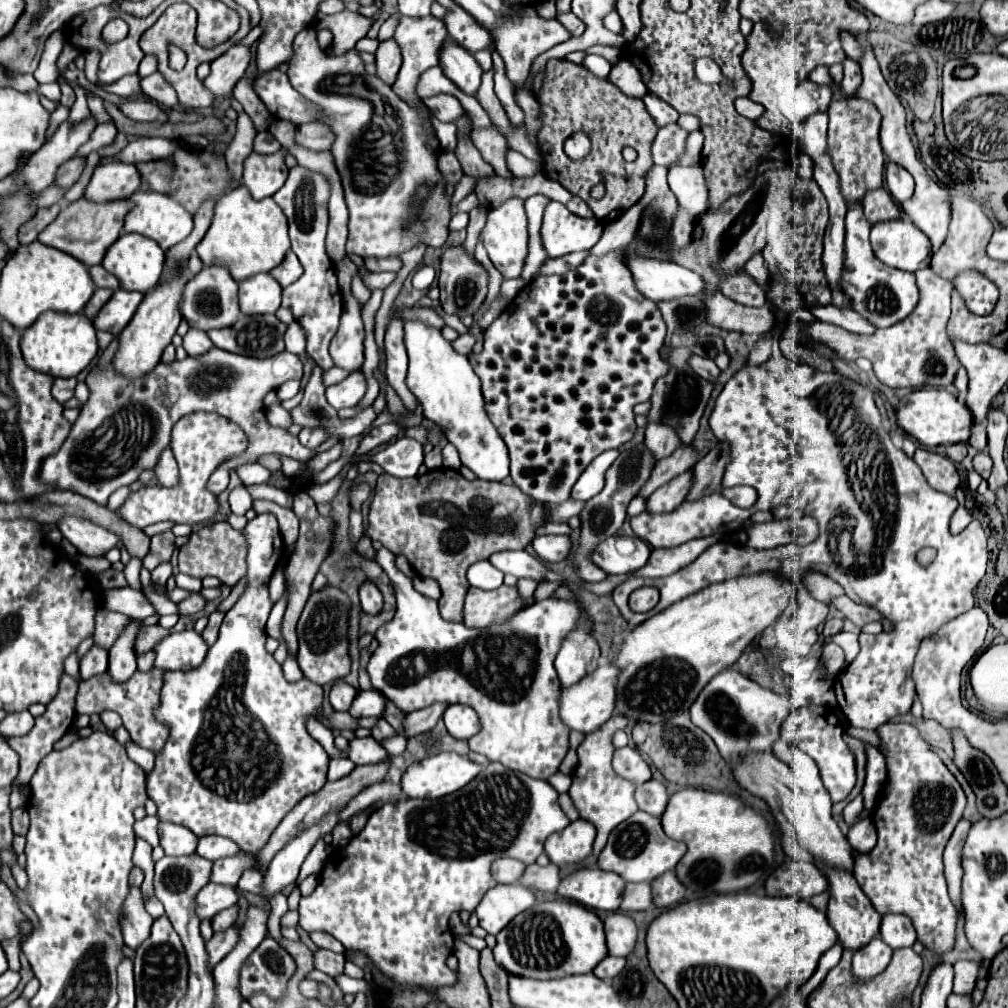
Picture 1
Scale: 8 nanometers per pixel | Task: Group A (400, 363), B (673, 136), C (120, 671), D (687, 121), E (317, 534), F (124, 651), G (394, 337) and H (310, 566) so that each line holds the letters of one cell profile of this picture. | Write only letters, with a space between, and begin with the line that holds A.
A G
B
C F
D
E H

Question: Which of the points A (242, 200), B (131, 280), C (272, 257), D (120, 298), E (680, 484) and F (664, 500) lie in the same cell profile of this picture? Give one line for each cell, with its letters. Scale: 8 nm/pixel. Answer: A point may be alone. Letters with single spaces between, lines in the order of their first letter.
A C
B
D
E F

